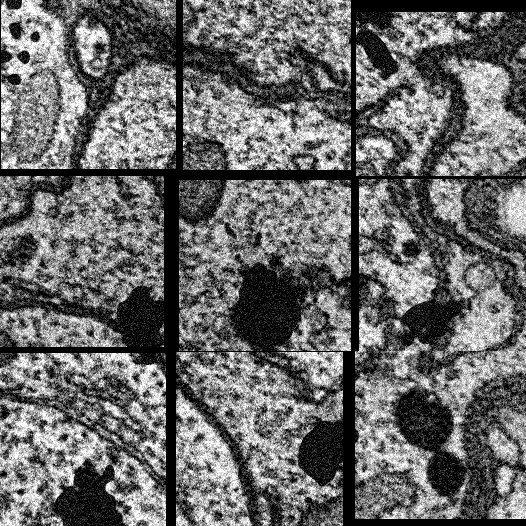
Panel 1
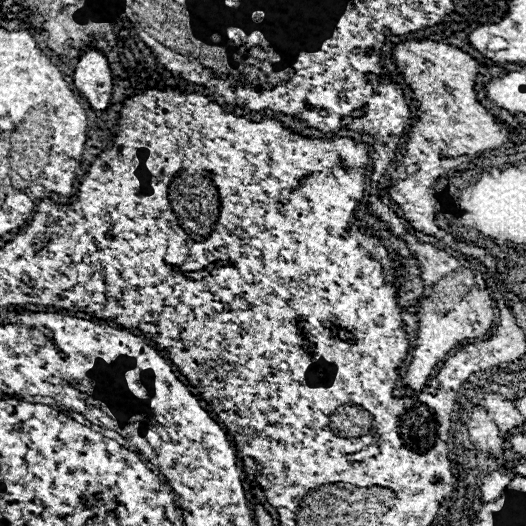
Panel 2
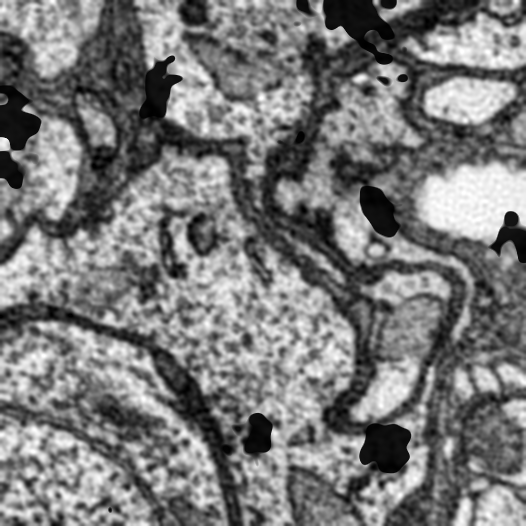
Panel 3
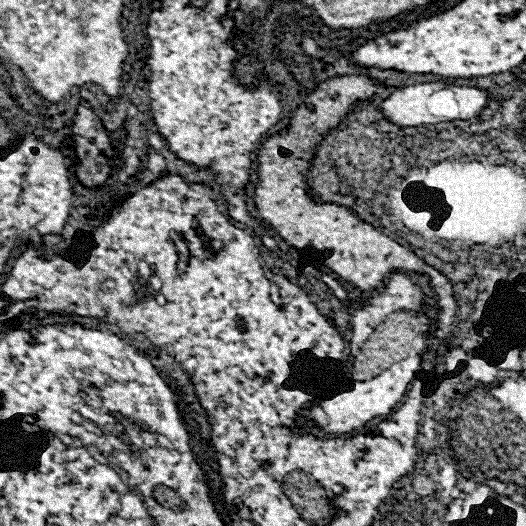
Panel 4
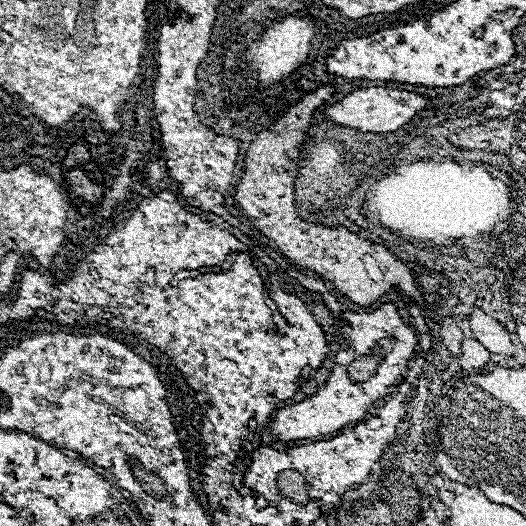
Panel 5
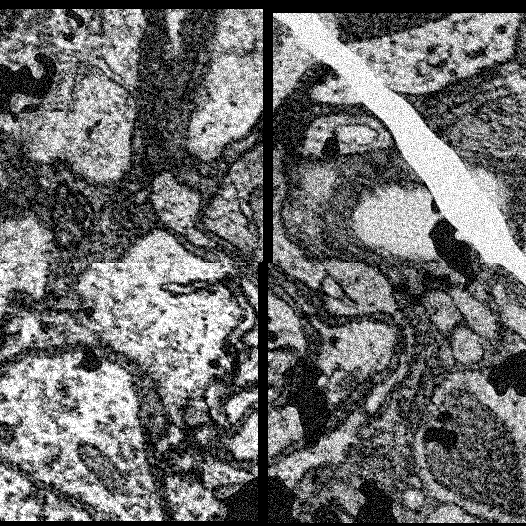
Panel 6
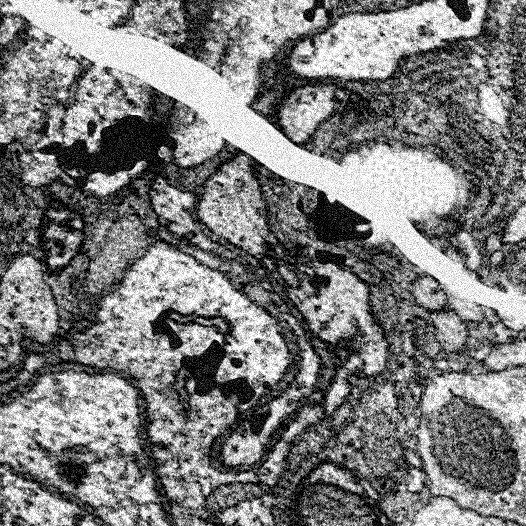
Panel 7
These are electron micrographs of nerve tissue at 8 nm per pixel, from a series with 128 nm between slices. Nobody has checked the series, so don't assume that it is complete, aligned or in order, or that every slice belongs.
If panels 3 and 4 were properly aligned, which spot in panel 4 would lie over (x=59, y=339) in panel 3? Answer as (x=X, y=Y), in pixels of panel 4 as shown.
(x=59, y=339)

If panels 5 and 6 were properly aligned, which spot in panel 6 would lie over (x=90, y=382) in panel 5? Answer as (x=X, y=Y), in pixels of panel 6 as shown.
(x=68, y=394)

